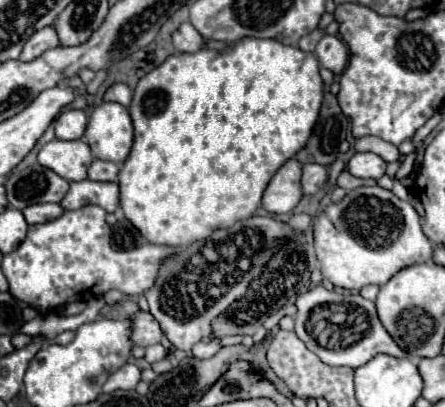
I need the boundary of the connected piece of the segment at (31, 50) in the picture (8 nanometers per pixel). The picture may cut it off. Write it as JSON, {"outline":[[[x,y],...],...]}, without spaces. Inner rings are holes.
{"outline":[[[44,27],[40,31],[36,31],[24,45],[22,53],[20,53],[20,61],[34,61],[36,57],[40,57],[44,51],[58,47],[58,37],[56,31],[52,27]]]}

